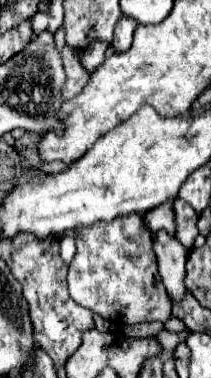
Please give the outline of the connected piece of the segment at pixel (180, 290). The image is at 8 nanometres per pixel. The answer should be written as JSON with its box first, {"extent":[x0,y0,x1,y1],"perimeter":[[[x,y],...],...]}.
{"extent":[154,230,188,300],"perimeter":[[[160,230],[154,236],[154,254],[158,258],[158,270],[168,296],[172,300],[182,300],[182,296],[186,294],[186,286],[182,286],[182,276],[186,272],[184,266],[188,248],[184,248],[176,236]]]}

